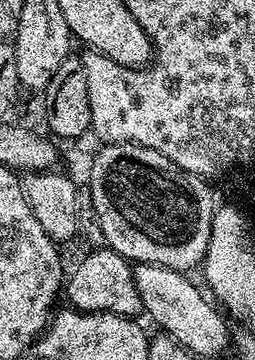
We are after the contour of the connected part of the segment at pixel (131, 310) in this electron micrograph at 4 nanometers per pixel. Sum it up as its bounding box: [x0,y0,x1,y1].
[67,247,144,319]

